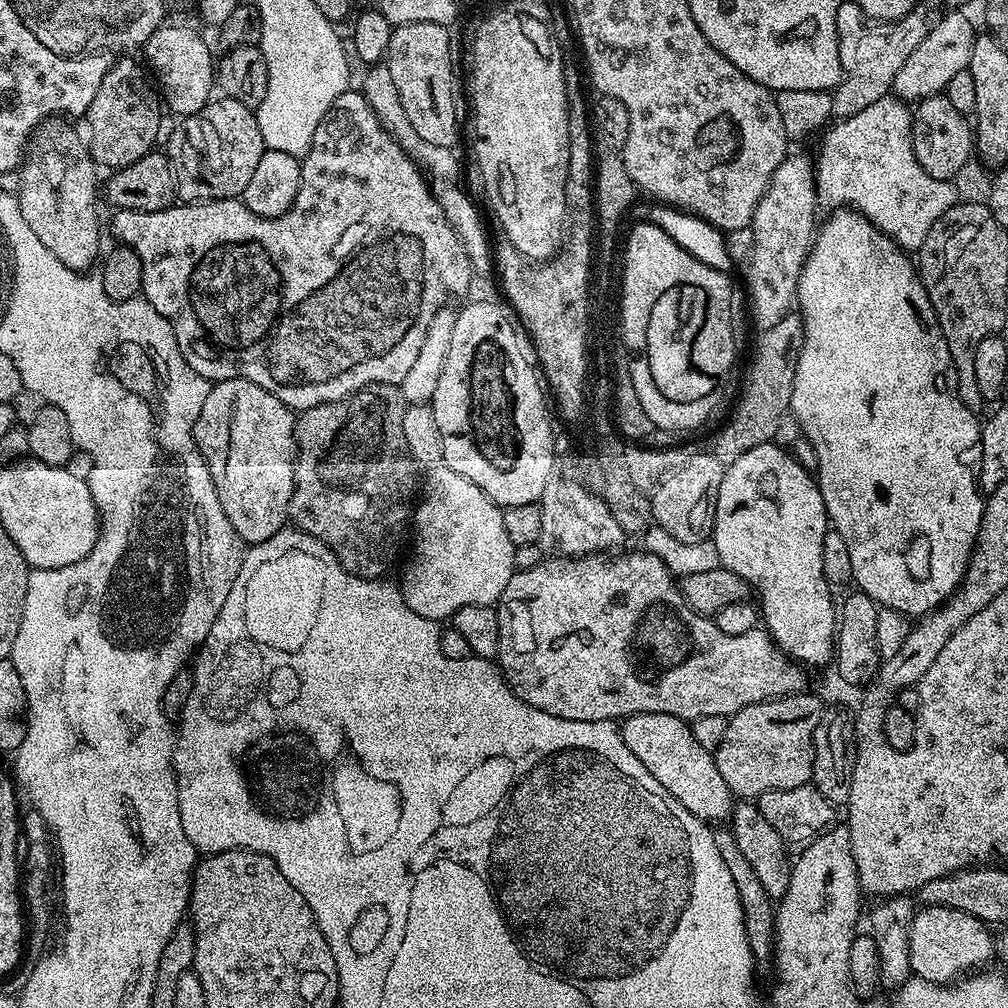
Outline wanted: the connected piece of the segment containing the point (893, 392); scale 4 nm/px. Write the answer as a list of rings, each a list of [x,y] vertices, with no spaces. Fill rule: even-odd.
[[[847,207],[833,211],[829,216],[832,217],[825,224],[823,221],[819,225],[796,287],[795,303],[803,317],[804,344],[794,374],[791,413],[801,424],[803,439],[808,440],[814,450],[818,450],[818,470],[814,474],[816,483],[822,490],[822,502],[826,502],[826,514],[831,527],[842,534],[846,546],[850,546],[850,566],[855,587],[881,608],[893,608],[909,618],[923,618],[935,612],[956,593],[964,581],[972,553],[976,551],[986,496],[973,465],[971,468],[964,461],[964,455],[979,445],[982,424],[977,413],[969,410],[958,394],[956,367],[952,364],[946,338],[936,321],[934,306],[926,294],[913,257],[911,260],[908,257],[911,255],[905,249],[899,248],[884,232],[879,232],[861,212]]]

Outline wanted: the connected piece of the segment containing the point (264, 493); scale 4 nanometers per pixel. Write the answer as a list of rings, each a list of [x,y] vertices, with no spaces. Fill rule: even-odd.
[[[217,380],[209,387],[206,402],[202,402],[202,414],[198,414],[192,436],[196,439],[198,450],[210,470],[210,478],[214,482],[218,502],[222,502],[222,510],[226,514],[226,518],[230,518],[230,526],[234,526],[234,530],[239,534],[245,545],[251,546],[266,542],[266,538],[270,538],[276,532],[281,531],[288,520],[288,507],[290,506],[290,498],[294,494],[294,482],[296,481],[296,454],[298,451],[296,446],[296,418],[297,413],[293,409],[287,408],[278,398],[274,398],[274,394],[270,394],[270,390],[262,390],[262,386],[258,386],[249,380]]]

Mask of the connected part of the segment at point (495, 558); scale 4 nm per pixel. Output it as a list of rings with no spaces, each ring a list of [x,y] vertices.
[[[436,466],[429,472],[432,473],[425,484],[423,481],[422,495],[414,508],[416,541],[412,544],[412,552],[416,557],[413,558],[412,564],[405,566],[404,577],[398,580],[398,587],[404,595],[406,606],[410,606],[414,614],[444,622],[458,610],[462,610],[462,606],[495,605],[499,601],[514,571],[514,549],[510,538],[506,538],[506,530],[502,527],[500,505],[495,504],[485,492],[478,490],[474,482],[462,478],[462,474],[454,474],[454,470]]]

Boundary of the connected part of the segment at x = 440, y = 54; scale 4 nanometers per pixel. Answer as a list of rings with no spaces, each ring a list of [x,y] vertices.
[[[432,22],[397,24],[392,29],[386,65],[410,125],[419,137],[436,146],[455,149],[460,136],[456,88],[452,85],[452,36],[448,28]]]

